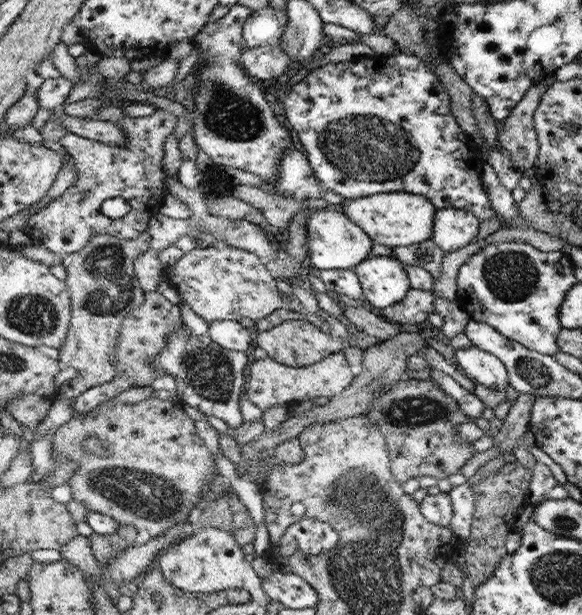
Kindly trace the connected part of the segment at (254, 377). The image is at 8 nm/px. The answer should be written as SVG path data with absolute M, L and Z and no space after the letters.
M343 352L331 354L307 367L289 367L268 356L251 362L248 369L247 398L263 412L277 405L292 405L319 397L331 399L351 386L351 382L355 380L354 375L355 371L350 371Z

